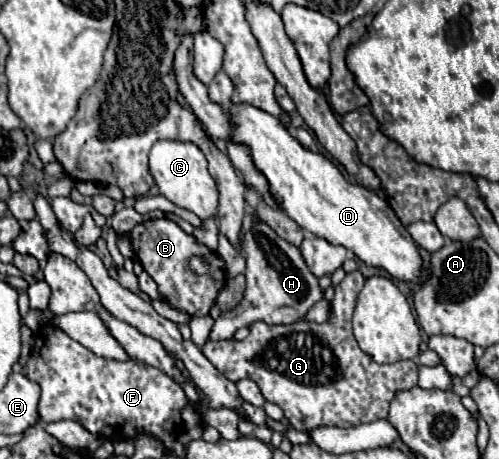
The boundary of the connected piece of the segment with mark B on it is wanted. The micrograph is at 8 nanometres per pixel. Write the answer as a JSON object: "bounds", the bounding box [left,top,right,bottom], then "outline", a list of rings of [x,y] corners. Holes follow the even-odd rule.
{"bounds":[130,220,224,316],"outline":[[[150,220],[146,224],[136,226],[130,232],[132,248],[142,264],[142,268],[154,278],[160,294],[174,308],[186,310],[190,316],[204,316],[214,306],[220,288],[224,286],[224,262],[210,252],[206,246],[198,244],[194,236],[186,234],[172,220]],[[200,256],[206,260],[210,270],[206,274],[196,274],[190,270],[190,258]]]}

